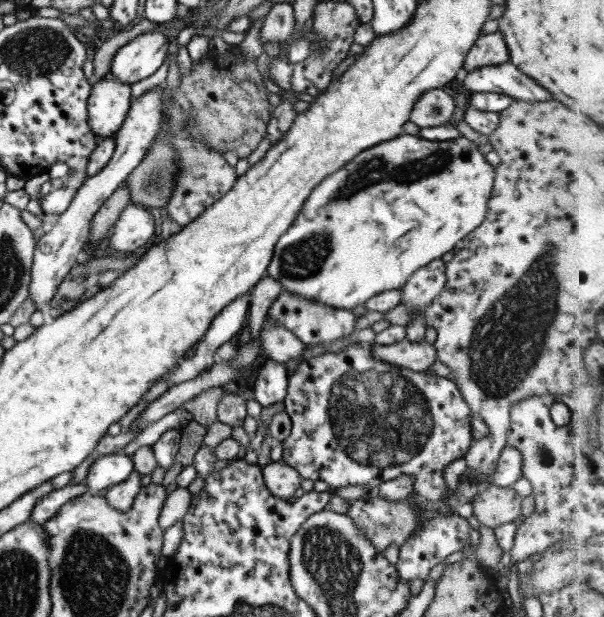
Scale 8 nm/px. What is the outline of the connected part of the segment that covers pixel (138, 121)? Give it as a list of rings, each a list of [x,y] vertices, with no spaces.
[[[153,87],[143,92],[129,104],[126,117],[122,125],[115,131],[113,138],[114,147],[108,163],[92,175],[84,179],[78,186],[76,194],[68,207],[55,218],[37,235],[32,254],[30,281],[28,283],[28,299],[35,304],[35,309],[46,311],[47,302],[52,298],[56,286],[66,279],[70,266],[81,262],[84,258],[82,247],[86,243],[89,233],[89,223],[96,210],[108,199],[114,190],[121,185],[124,178],[138,167],[138,163],[144,158],[146,150],[154,141],[162,118],[162,97],[160,87]]]

